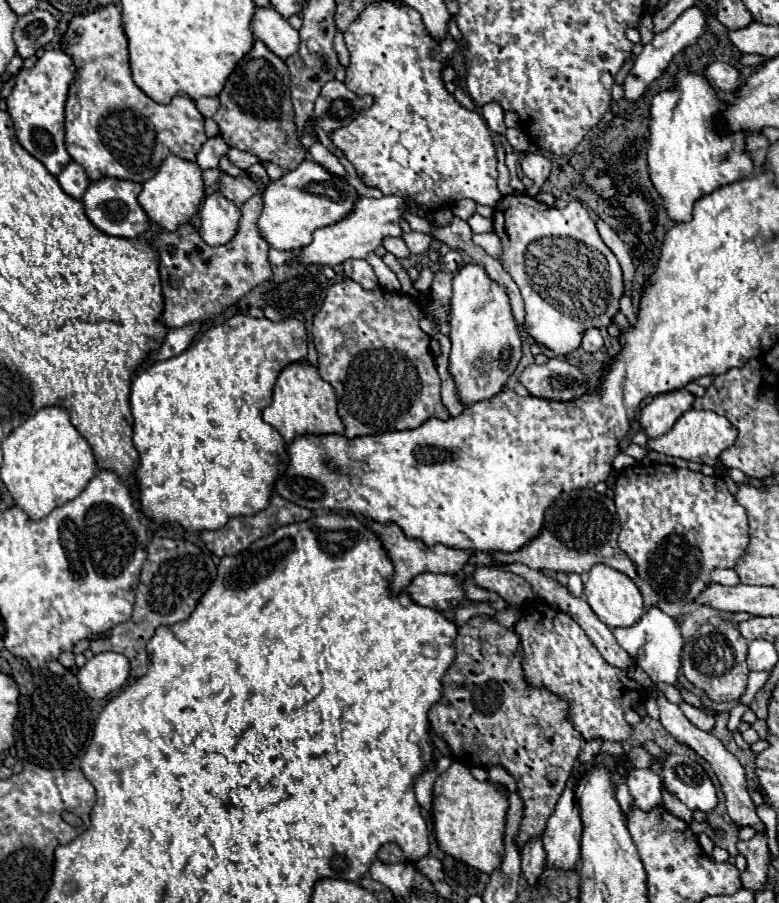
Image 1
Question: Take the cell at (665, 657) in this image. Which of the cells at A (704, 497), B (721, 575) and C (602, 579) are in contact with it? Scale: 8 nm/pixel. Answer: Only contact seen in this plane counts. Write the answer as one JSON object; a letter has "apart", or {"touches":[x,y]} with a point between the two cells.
{"A":{"touches":[663,612]},"B":"apart","C":{"touches":[632,624]}}

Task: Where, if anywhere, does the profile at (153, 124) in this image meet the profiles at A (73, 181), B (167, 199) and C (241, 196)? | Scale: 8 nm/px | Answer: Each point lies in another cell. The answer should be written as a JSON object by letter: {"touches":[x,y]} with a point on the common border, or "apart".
{"A":{"touches":[82,167]},"B":{"touches":[163,160]},"C":"apart"}

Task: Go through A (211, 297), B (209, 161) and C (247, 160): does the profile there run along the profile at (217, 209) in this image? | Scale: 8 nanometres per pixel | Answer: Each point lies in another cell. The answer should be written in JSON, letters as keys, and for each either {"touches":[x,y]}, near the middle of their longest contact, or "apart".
{"A":{"touches":[227,241]},"B":"apart","C":"apart"}

